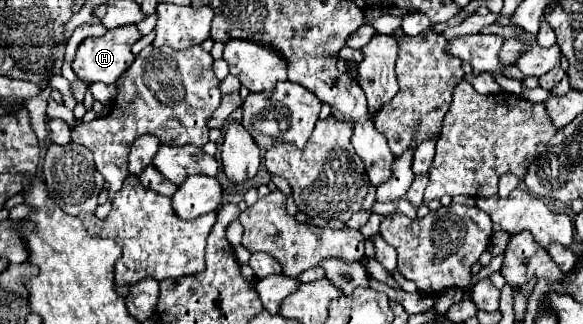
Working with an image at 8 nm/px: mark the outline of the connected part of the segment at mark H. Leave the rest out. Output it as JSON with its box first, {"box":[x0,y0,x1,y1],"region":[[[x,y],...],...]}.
{"box":[73,25,141,85],"region":[[[135,25],[131,27],[115,27],[115,29],[109,29],[103,37],[89,37],[85,39],[79,49],[77,49],[77,55],[75,55],[75,61],[73,61],[73,71],[75,75],[85,81],[85,83],[105,83],[105,85],[111,85],[115,83],[125,71],[127,67],[131,67],[133,63],[133,53],[131,53],[131,47],[135,41],[141,39],[141,33],[137,31]]]}

